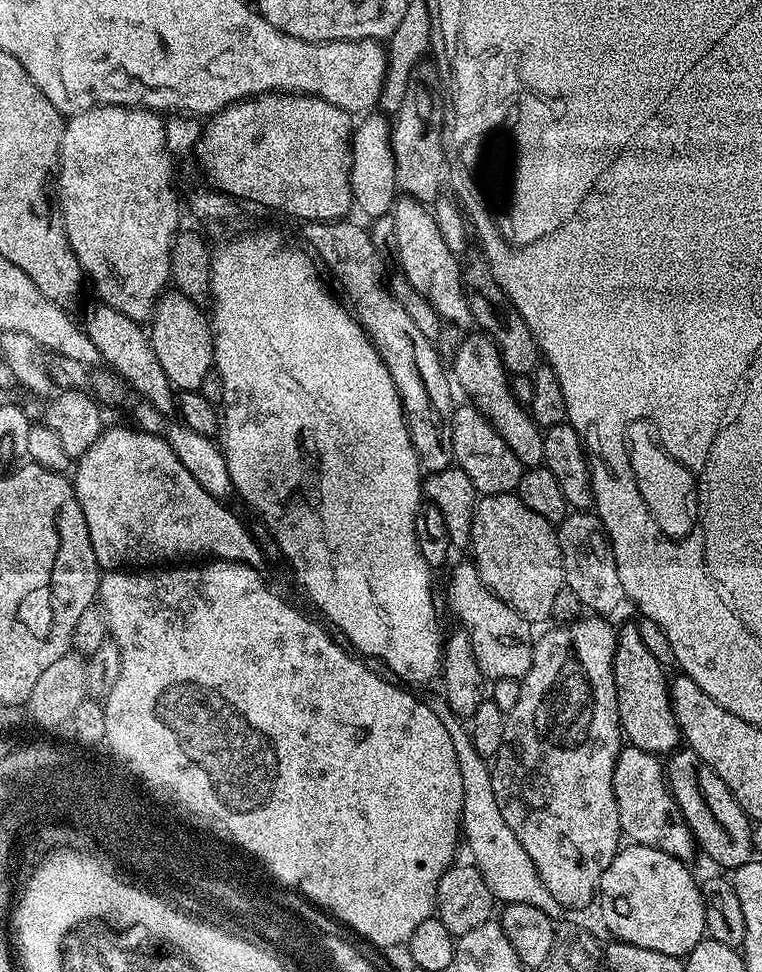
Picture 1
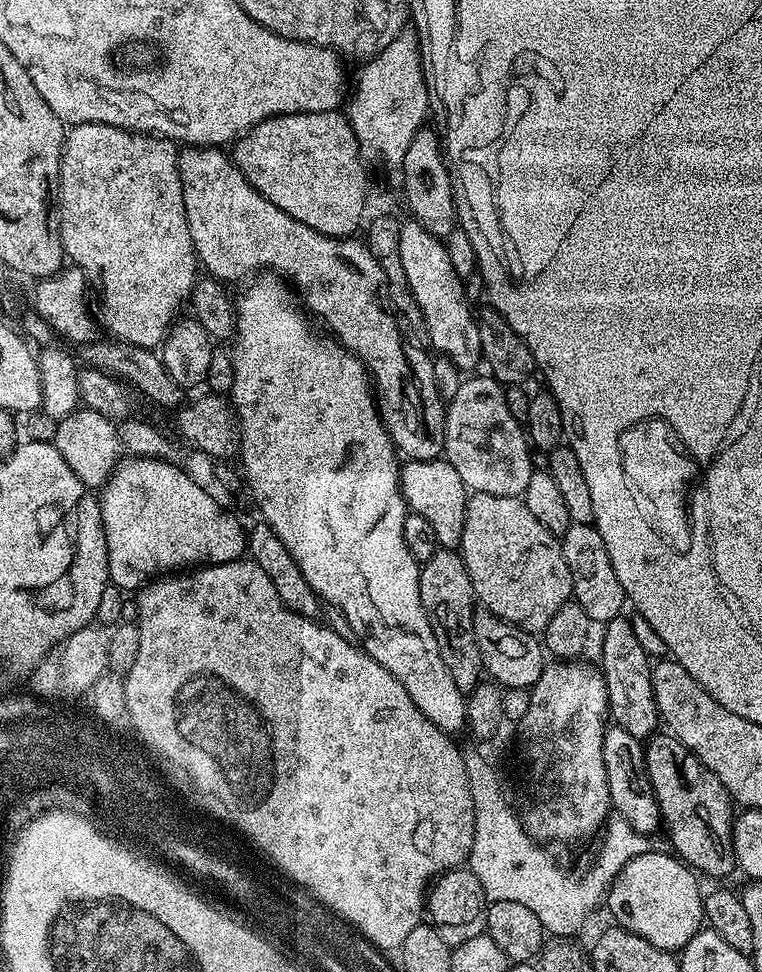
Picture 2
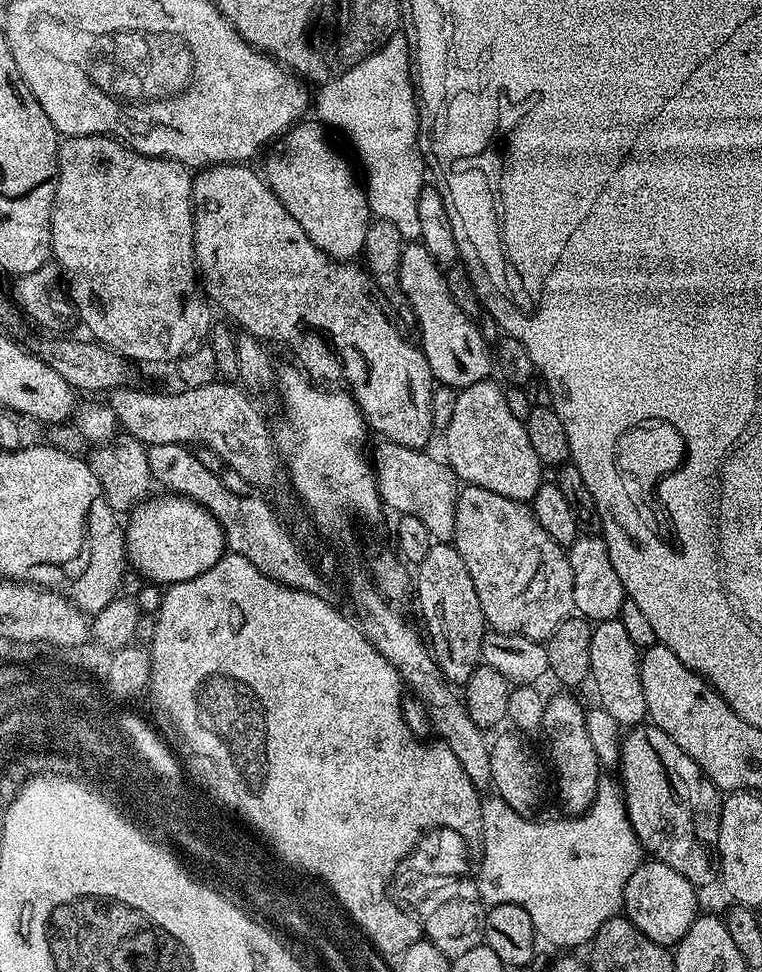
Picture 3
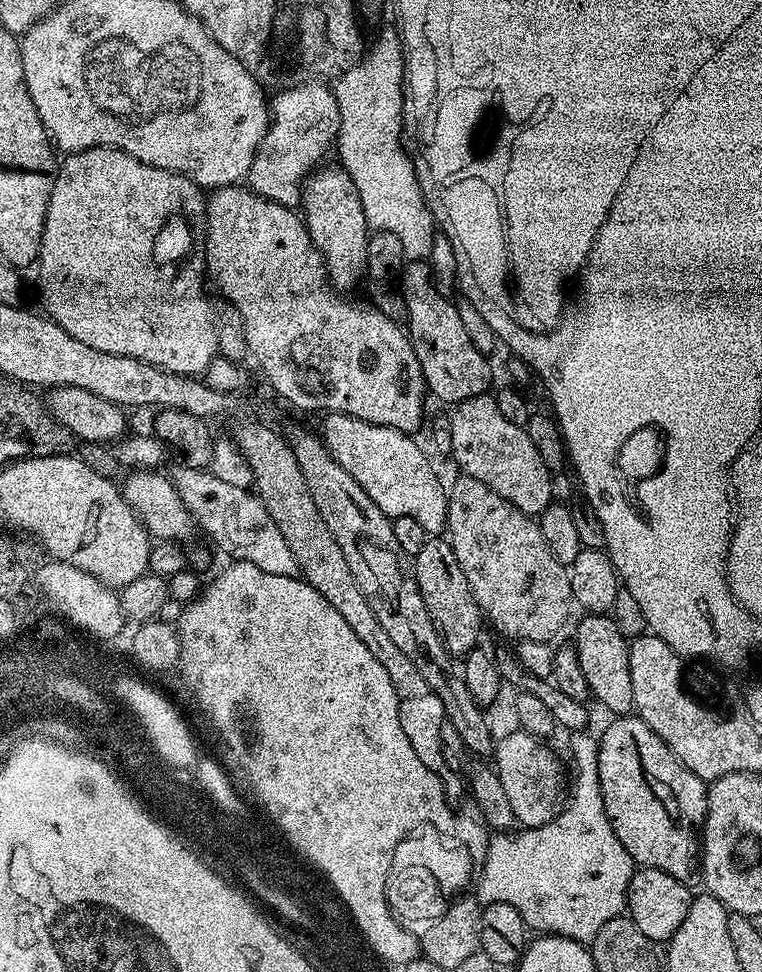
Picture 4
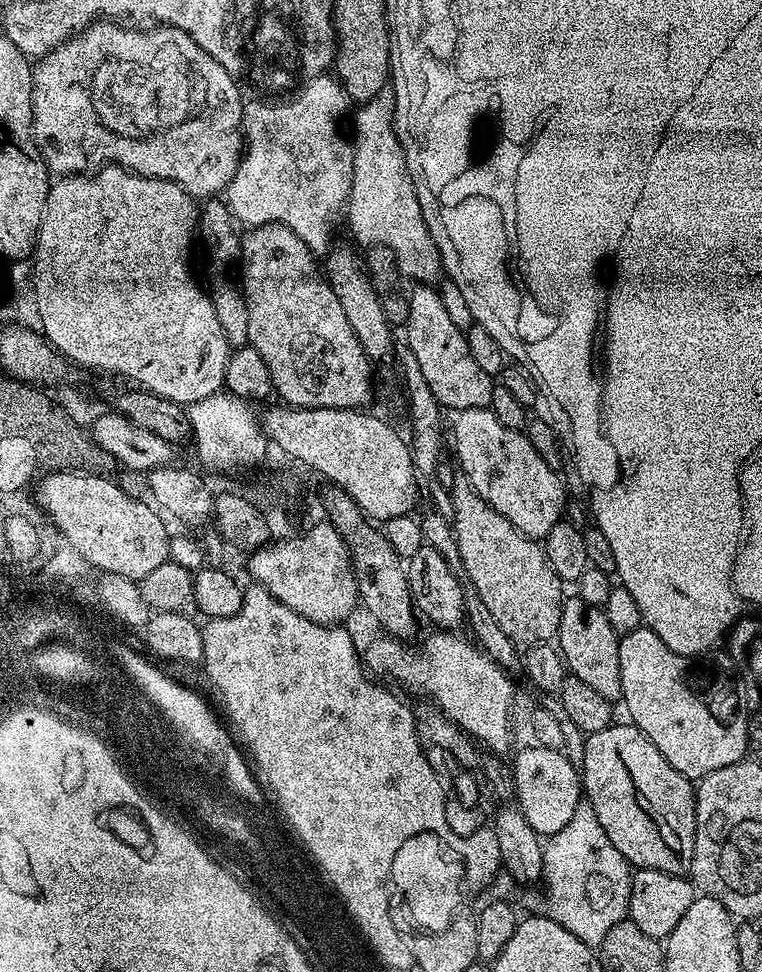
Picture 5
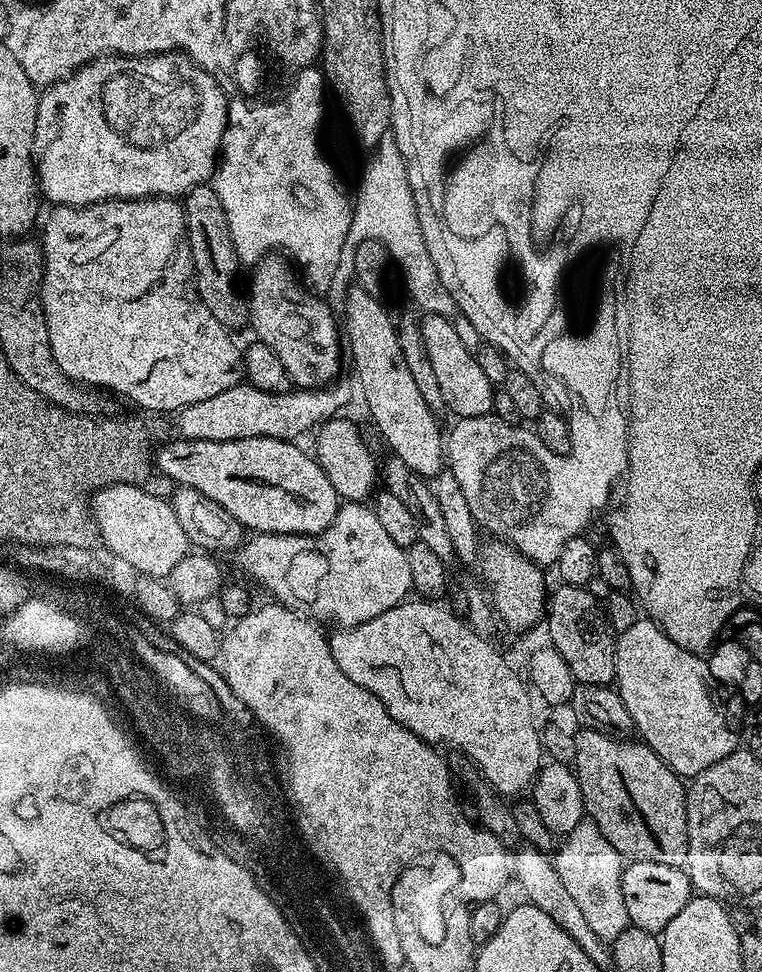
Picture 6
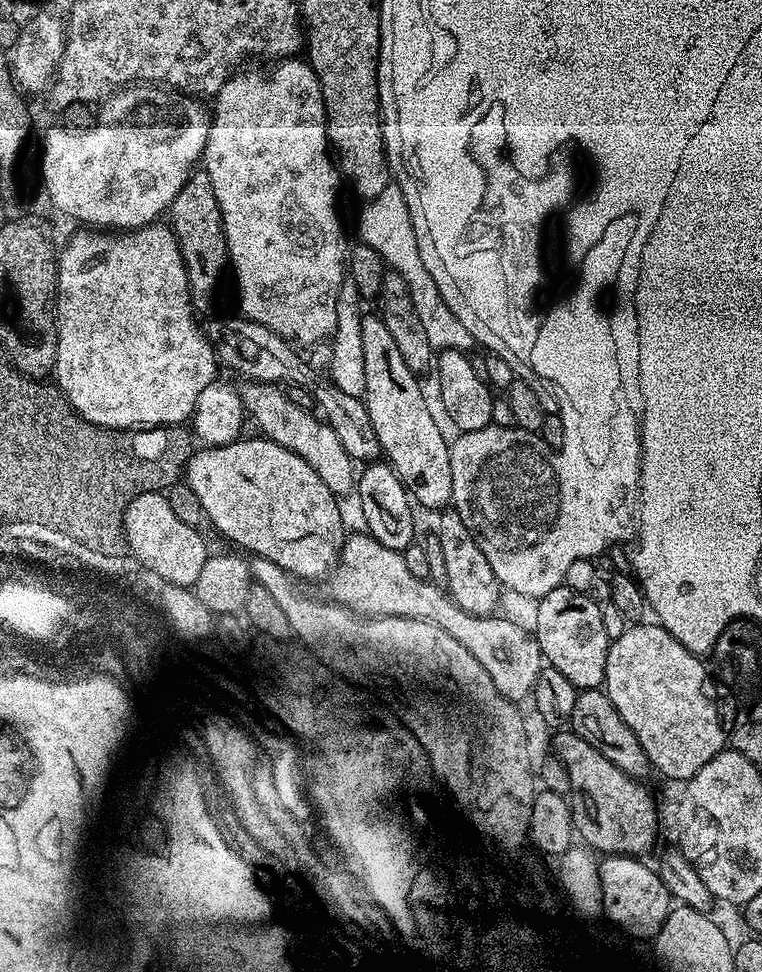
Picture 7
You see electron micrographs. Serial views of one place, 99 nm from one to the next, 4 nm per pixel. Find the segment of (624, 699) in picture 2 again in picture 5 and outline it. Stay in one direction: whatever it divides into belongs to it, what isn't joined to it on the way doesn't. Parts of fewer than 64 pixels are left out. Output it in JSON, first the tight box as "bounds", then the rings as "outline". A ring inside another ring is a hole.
{"bounds":[558,594,622,702],"outline":[[[577,594],[565,599],[560,615],[558,647],[560,655],[564,657],[567,671],[582,679],[587,686],[611,702],[621,699],[622,670],[618,662],[619,645],[620,636],[614,626],[610,626],[610,618],[606,618],[603,607],[591,605]]]}

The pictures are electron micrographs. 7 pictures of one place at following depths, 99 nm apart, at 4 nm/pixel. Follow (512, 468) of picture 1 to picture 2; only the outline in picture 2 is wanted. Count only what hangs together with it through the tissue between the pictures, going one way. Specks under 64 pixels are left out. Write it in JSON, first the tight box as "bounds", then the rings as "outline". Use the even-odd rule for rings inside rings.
{"bounds":[444,374,534,497],"outline":[[[480,374],[469,375],[472,376],[469,380],[462,381],[457,386],[452,401],[447,401],[444,413],[444,456],[450,466],[458,470],[462,482],[472,492],[523,497],[526,485],[530,483],[530,474],[534,471],[533,453],[530,451],[525,429],[521,421],[516,420],[514,414],[510,414],[506,406],[504,388],[497,382],[496,377],[491,374],[476,375]]]}

